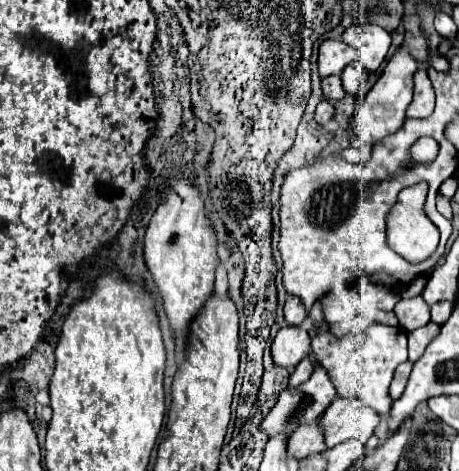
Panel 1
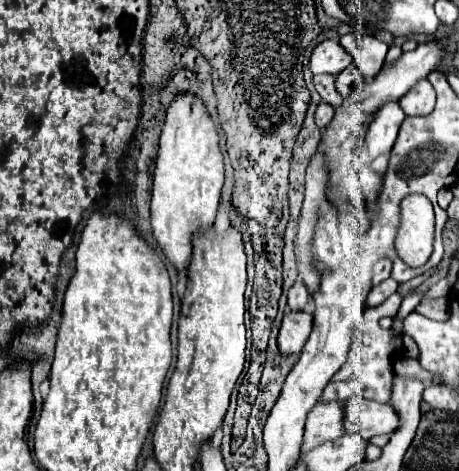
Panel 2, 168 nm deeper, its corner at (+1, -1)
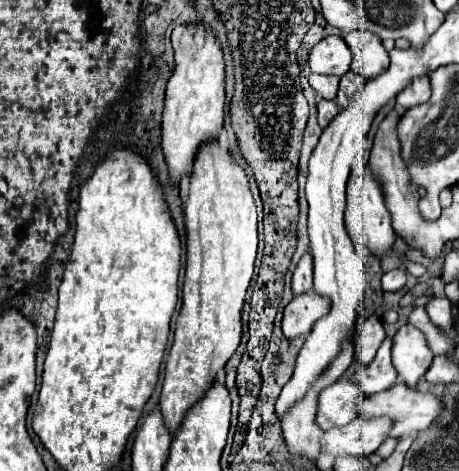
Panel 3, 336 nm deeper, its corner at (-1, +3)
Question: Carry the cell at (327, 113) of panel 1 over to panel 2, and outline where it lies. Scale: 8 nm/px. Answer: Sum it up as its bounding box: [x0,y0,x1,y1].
[316,102,334,130]

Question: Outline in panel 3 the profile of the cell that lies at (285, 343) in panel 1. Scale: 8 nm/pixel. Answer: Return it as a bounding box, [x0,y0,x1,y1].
[282,292,330,338]

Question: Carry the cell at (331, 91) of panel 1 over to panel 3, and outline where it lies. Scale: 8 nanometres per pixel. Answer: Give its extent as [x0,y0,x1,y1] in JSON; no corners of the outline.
[310,74,340,100]

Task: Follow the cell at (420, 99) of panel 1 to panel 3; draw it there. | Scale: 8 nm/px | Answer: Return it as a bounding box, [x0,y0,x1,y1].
[396,76,430,108]

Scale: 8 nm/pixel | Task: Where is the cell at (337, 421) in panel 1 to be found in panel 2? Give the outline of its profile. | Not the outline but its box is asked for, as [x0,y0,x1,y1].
[344,396,400,442]

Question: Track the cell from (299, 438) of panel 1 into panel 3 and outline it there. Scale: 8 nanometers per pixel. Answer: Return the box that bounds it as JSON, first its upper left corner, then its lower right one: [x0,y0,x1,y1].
[316,376,364,430]

